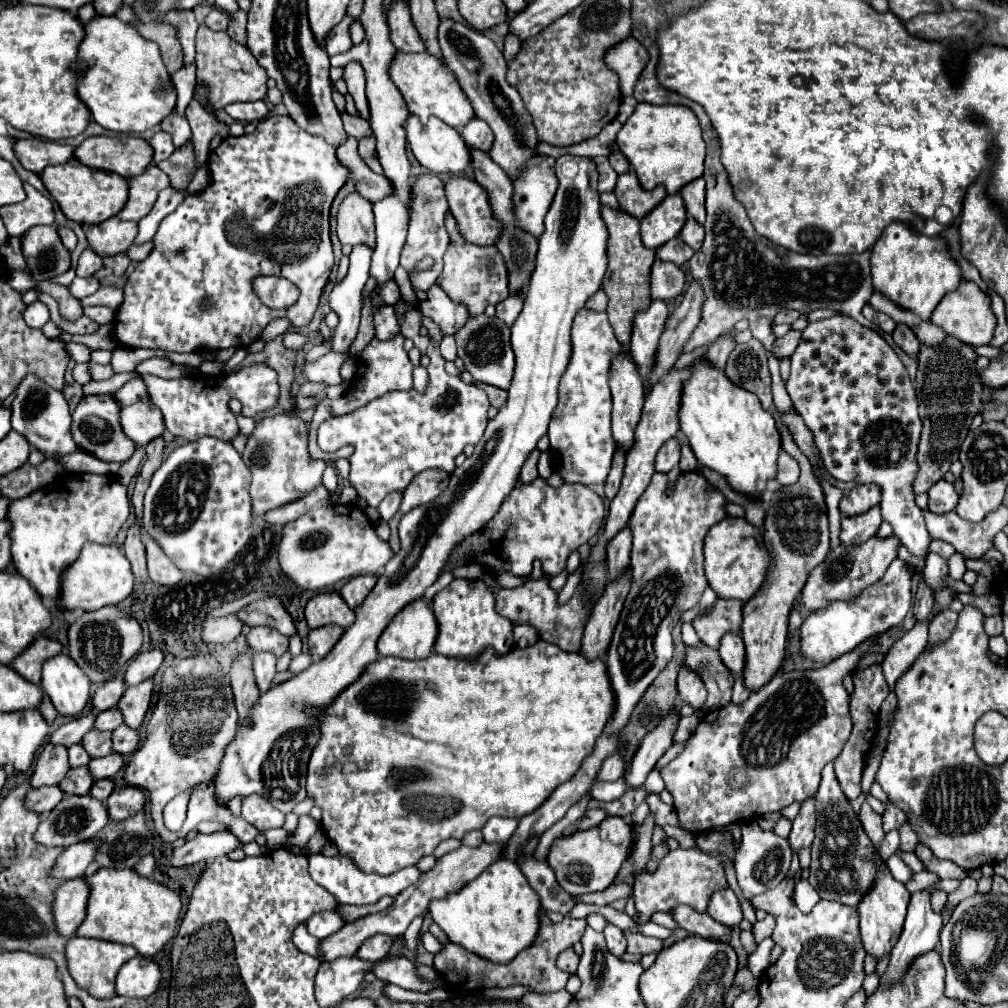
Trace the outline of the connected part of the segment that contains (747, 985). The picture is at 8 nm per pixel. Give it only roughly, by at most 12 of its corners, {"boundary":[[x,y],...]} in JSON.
{"boundary":[[745,967],[738,970],[734,984],[742,990],[758,986],[758,978]]}

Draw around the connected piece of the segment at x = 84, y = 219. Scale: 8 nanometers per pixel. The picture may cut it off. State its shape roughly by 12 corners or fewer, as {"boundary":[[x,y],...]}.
{"boundary":[[76,158],[42,182],[64,216],[100,224],[120,212],[128,180]]}

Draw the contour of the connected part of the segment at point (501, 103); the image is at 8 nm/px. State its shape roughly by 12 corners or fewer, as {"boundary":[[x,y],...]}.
{"boundary":[[440,20],[446,66],[496,136],[490,158],[518,180],[540,140],[504,54]]}

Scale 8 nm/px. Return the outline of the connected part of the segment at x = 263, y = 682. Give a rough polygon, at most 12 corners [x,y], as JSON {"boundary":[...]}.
{"boundary":[[254,654],[254,678],[260,692],[270,690],[276,660]]}

